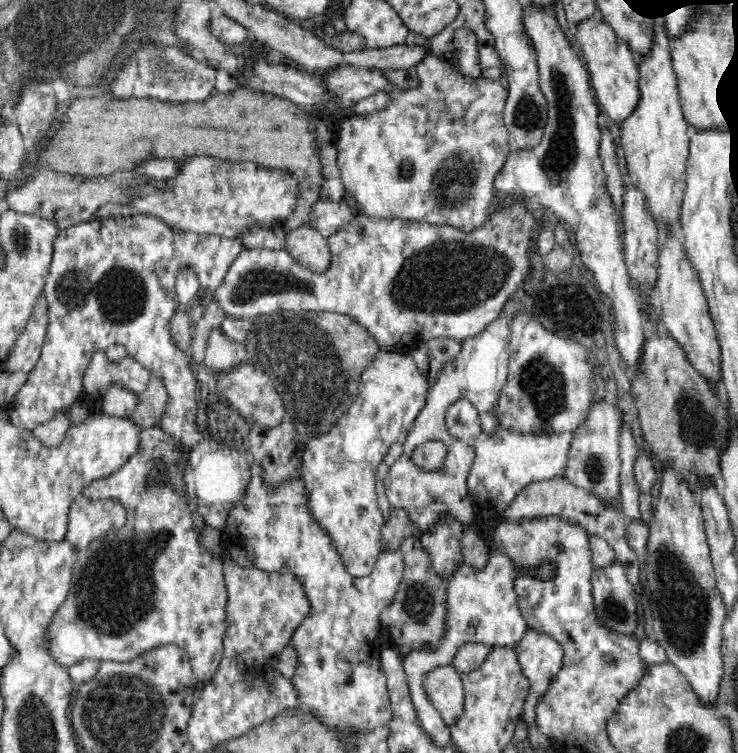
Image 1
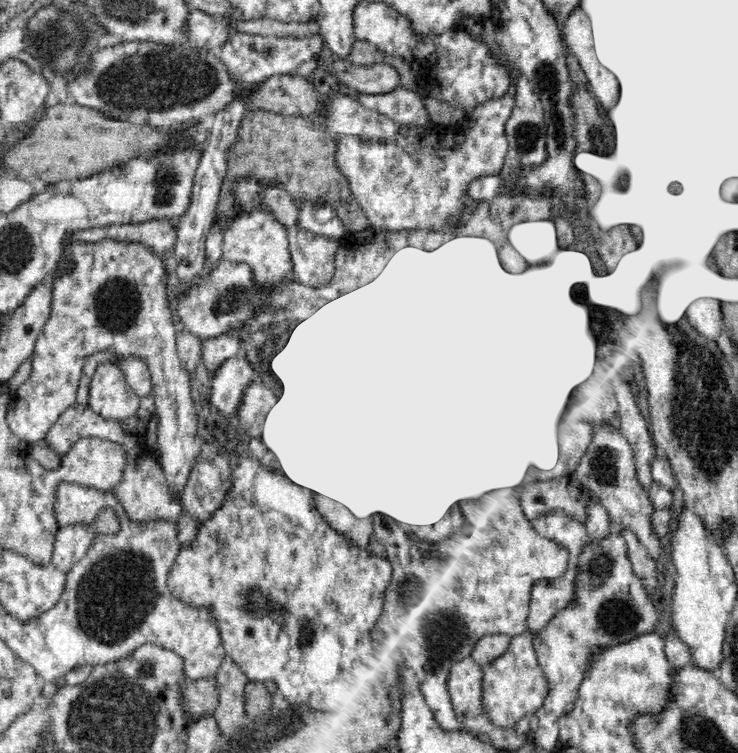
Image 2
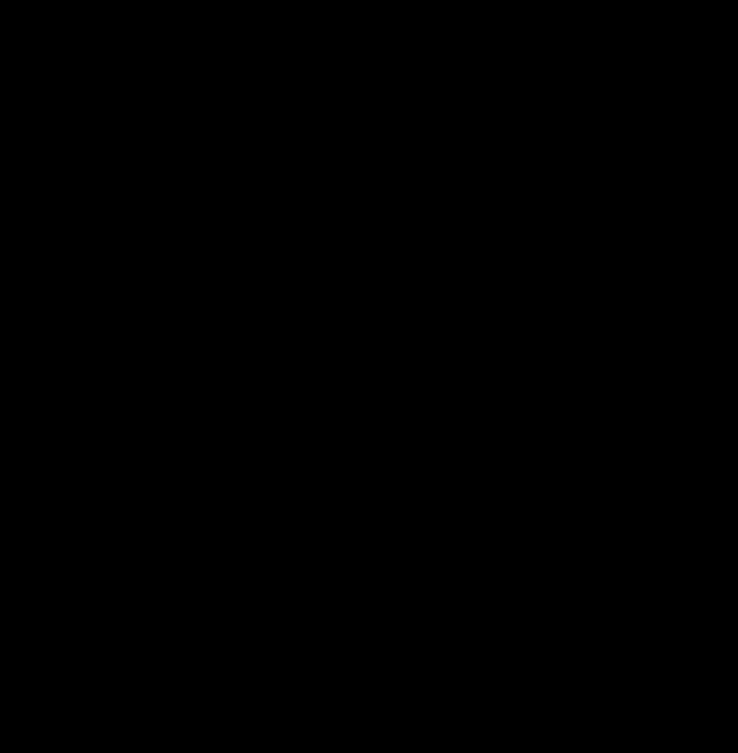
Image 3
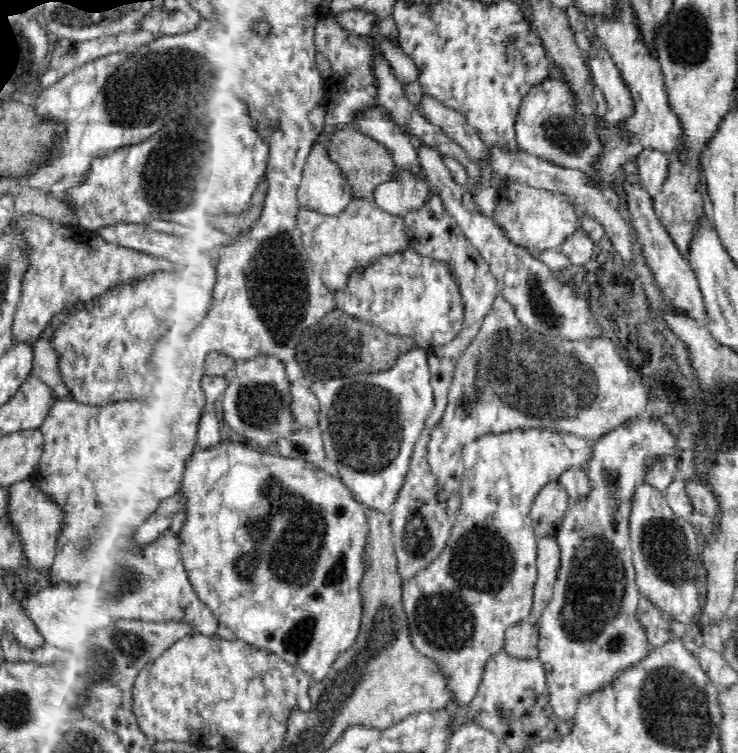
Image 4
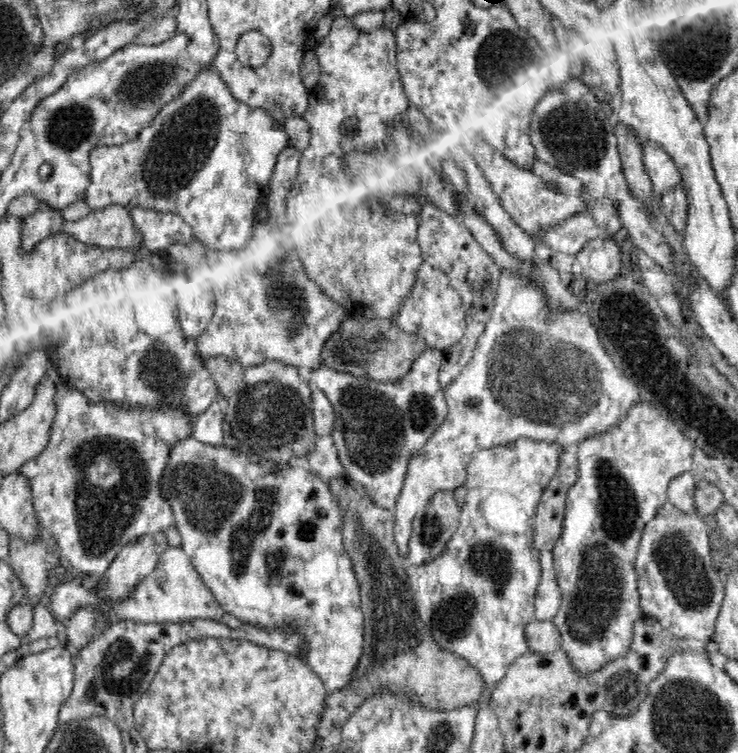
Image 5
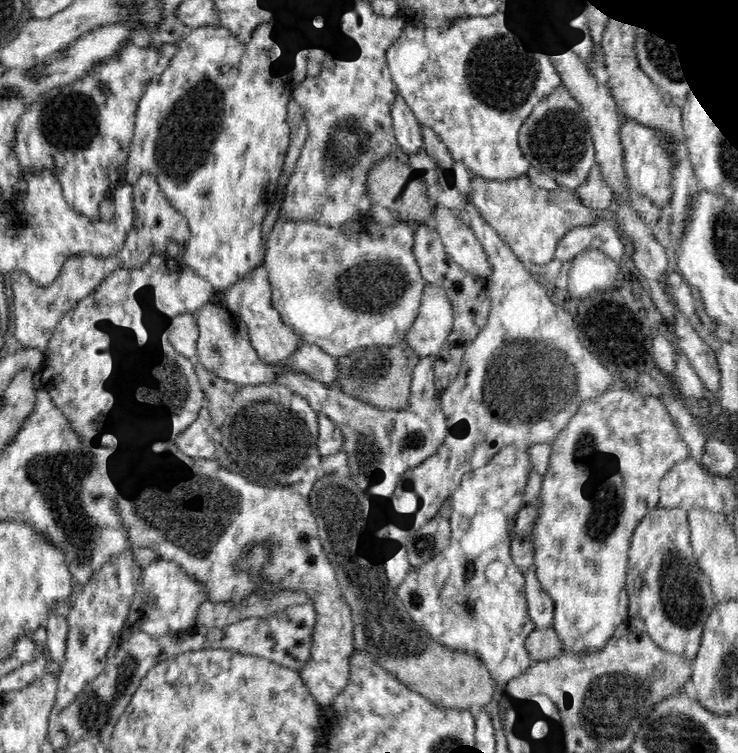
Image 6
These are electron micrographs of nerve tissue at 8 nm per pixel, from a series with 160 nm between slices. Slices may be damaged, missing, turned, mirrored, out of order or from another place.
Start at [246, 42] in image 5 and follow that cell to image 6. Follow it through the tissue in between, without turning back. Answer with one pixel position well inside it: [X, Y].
[216, 129]

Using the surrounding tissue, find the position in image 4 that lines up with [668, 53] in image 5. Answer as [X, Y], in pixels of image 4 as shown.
[663, 50]

